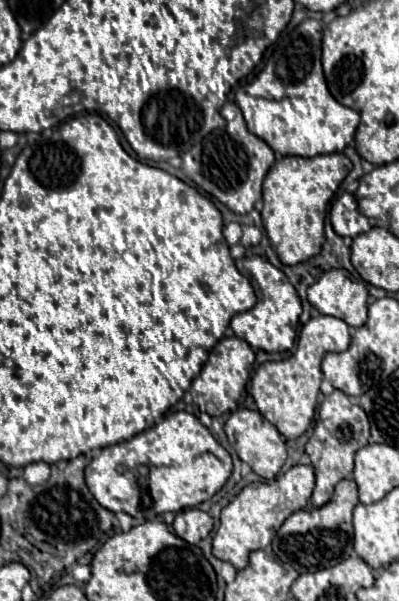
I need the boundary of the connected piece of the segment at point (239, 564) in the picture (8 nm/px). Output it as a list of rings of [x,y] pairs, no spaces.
[[[294,465],[284,475],[280,475],[274,483],[258,481],[246,485],[234,497],[234,501],[230,501],[222,509],[220,527],[212,539],[212,555],[232,563],[236,569],[244,569],[248,565],[250,551],[268,547],[272,537],[280,529],[280,525],[286,521],[286,517],[306,507],[312,491],[314,491],[314,469],[306,465]]]

